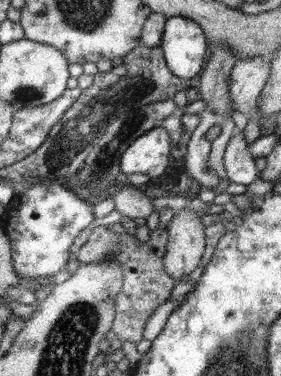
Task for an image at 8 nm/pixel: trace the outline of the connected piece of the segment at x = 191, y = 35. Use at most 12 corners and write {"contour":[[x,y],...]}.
{"contour":[[167,17],[160,48],[177,78],[199,76],[206,58],[202,27]]}

